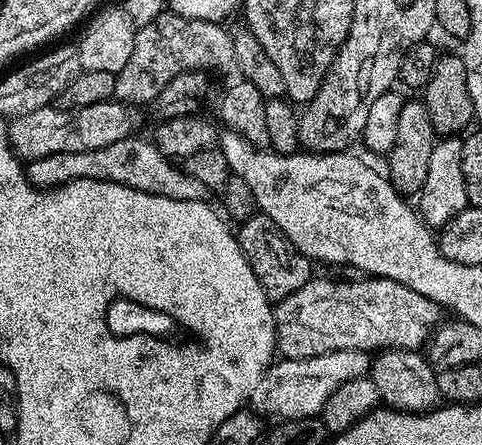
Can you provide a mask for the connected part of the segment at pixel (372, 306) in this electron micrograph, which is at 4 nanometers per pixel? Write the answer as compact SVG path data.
M371 276L359 279L361 280L350 283L334 283L313 277L302 289L279 300L273 308L277 352L285 359L298 360L321 356L326 352L337 352L338 349L419 350L429 338L430 332L441 322L442 308L439 304L392 278Z

